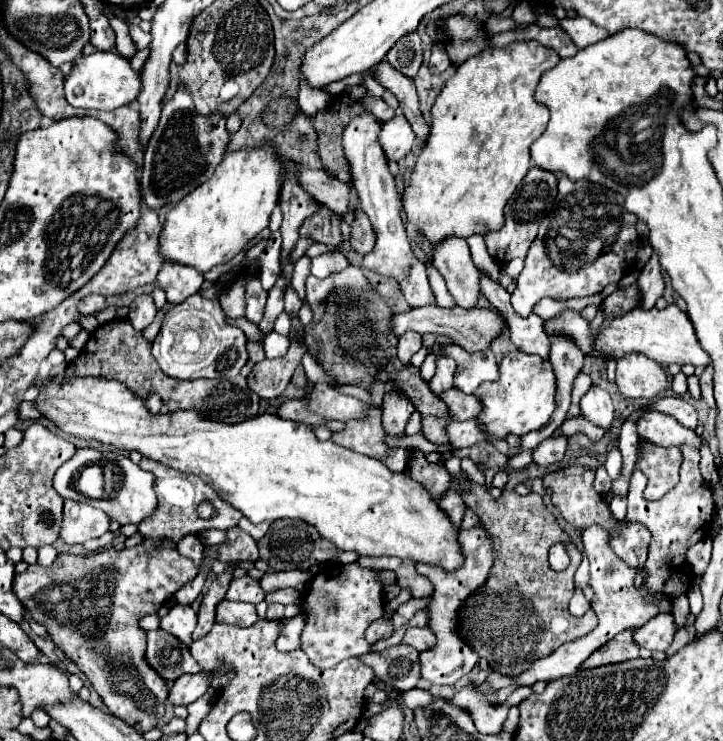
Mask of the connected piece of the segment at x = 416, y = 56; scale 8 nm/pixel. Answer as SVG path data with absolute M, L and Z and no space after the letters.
M417 30L401 36L399 42L395 42L393 50L387 52L385 60L401 74L415 78L415 74L423 62L423 48L421 48L421 38L419 38Z

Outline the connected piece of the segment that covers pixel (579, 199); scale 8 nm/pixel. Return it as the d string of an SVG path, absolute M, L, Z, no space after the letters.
M561 176L555 208L541 222L539 234L527 252L523 272L517 278L519 284L511 294L513 310L519 316L529 316L533 312L533 306L545 296L553 300L591 296L595 292L601 292L605 286L619 282L619 278L629 272L631 264L635 264L635 252L639 248L635 224L637 218L623 208L623 198L617 192L613 194L609 188L595 182L585 182L585 180L571 182L567 176Z

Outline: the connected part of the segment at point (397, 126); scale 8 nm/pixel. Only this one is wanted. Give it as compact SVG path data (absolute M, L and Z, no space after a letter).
M395 116L383 124L379 142L381 142L381 148L385 150L385 156L389 160L401 160L403 156L407 156L411 152L415 134L413 134L413 128L409 126L405 116L401 116L401 118Z

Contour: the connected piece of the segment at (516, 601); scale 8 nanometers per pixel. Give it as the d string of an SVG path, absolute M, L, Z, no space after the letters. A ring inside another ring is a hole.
M463 474L461 478L465 480L465 486L461 486L459 476L455 476L451 480L451 490L461 490L467 508L471 508L481 522L485 522L489 534L493 534L497 550L497 558L485 586L481 586L481 590L477 590L477 594L465 602L465 610L461 610L461 632L463 638L479 652L479 656L489 660L491 670L517 676L529 668L533 658L549 656L549 652L557 650L561 644L573 642L597 626L595 616L575 618L567 610L567 604L575 592L573 574L581 564L581 554L539 494L531 492L521 496L505 490L503 498L493 500L485 486L471 482ZM559 540L567 544L571 554L571 564L563 572L551 570L547 562L551 544Z

